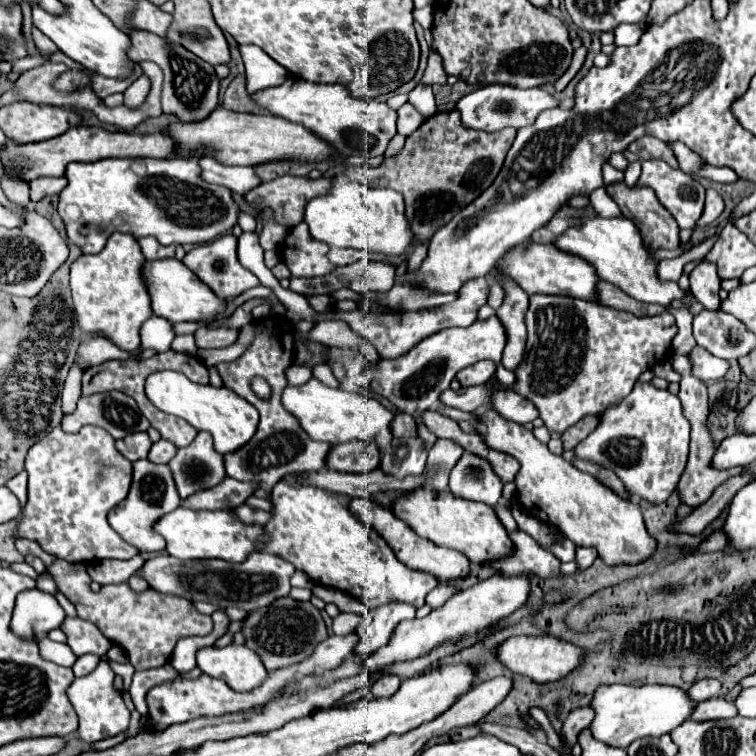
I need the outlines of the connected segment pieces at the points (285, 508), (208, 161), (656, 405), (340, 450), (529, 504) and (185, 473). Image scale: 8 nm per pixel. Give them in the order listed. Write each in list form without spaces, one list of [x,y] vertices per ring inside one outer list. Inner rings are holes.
[[[287,475],[273,487],[271,503],[273,503],[271,521],[265,525],[265,531],[271,535],[271,539],[267,545],[261,547],[261,551],[275,553],[287,559],[289,563],[295,565],[295,569],[307,573],[313,583],[321,583],[351,593],[353,597],[363,601],[369,611],[393,601],[421,607],[425,605],[427,593],[439,585],[437,577],[423,571],[413,571],[407,565],[403,565],[395,557],[391,547],[375,531],[367,529],[363,523],[359,523],[359,519],[355,519],[353,513],[347,511],[349,499],[343,499],[343,495],[331,495],[329,491],[319,491],[315,487],[299,487],[299,483],[295,483],[295,475]]]
[[[213,157],[199,159],[199,165],[203,167],[203,179],[207,179],[215,185],[225,185],[229,189],[237,189],[239,195],[247,195],[251,189],[255,189],[263,183],[263,179],[251,167],[223,165]]]
[[[637,381],[633,391],[623,401],[619,401],[617,405],[611,405],[607,411],[601,413],[599,425],[595,427],[595,431],[587,435],[587,439],[583,439],[575,447],[575,455],[601,463],[603,467],[611,469],[623,481],[629,495],[635,495],[649,503],[663,503],[675,491],[685,471],[687,455],[689,455],[689,431],[691,431],[691,425],[681,411],[681,401],[677,395],[657,389],[651,383]]]
[[[373,441],[341,443],[335,445],[327,455],[327,467],[335,471],[347,471],[347,473],[367,473],[377,469],[379,463],[381,463],[381,453]]]
[[[487,409],[477,415],[477,427],[479,425],[485,427],[485,431],[477,429],[477,433],[489,449],[507,453],[521,463],[521,469],[515,475],[515,487],[519,503],[527,515],[555,525],[575,545],[595,547],[607,565],[639,563],[655,551],[655,539],[649,537],[641,507],[635,501],[619,497],[593,475],[575,469],[561,455],[553,455],[529,429],[503,419],[495,409]]]
[[[205,431],[197,433],[191,445],[177,449],[169,467],[181,499],[187,499],[197,491],[211,489],[227,477],[225,461],[213,449],[213,439]]]

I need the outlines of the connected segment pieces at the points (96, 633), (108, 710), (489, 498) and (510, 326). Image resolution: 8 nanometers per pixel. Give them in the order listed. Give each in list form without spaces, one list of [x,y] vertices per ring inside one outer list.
[[[65,617],[65,623],[61,623],[59,629],[65,631],[67,645],[77,657],[83,653],[95,653],[99,657],[105,657],[111,647],[111,641],[107,641],[93,623],[79,617]]]
[[[103,659],[97,669],[87,675],[87,677],[79,677],[71,683],[71,687],[67,689],[67,695],[69,695],[69,701],[79,717],[79,729],[77,729],[77,735],[81,741],[85,743],[97,743],[101,739],[107,739],[107,737],[113,737],[121,731],[127,731],[129,727],[129,709],[125,707],[123,703],[123,695],[119,691],[113,689],[113,679],[115,679],[115,673],[113,669],[109,667],[109,663]]]
[[[463,453],[459,463],[451,469],[449,491],[461,499],[481,501],[485,505],[497,505],[501,499],[503,483],[491,471],[491,465],[471,453]]]
[[[491,271],[489,277],[493,281],[499,281],[503,285],[503,289],[507,291],[503,305],[497,309],[497,317],[507,331],[507,345],[503,349],[501,363],[509,371],[513,371],[521,363],[523,351],[525,351],[525,339],[527,339],[525,313],[527,313],[527,307],[529,307],[529,295],[521,287],[515,287],[515,283],[505,279],[497,271]]]

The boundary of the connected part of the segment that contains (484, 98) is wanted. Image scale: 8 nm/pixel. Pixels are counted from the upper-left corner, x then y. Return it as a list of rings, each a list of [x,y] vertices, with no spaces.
[[[485,85],[475,89],[473,93],[461,97],[457,101],[457,109],[461,113],[461,119],[467,127],[471,129],[481,129],[481,131],[499,131],[503,127],[529,127],[531,123],[535,123],[537,115],[545,109],[555,109],[559,107],[559,101],[555,97],[551,97],[549,93],[545,93],[543,89],[517,89],[517,87],[509,87],[509,85]]]

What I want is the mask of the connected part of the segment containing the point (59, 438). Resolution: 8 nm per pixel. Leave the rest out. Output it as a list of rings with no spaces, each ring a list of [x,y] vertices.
[[[87,425],[71,435],[55,427],[31,447],[25,471],[29,473],[27,503],[17,523],[15,539],[31,539],[45,553],[69,563],[131,559],[139,553],[107,521],[107,513],[127,497],[131,485],[131,463],[115,451],[115,439],[107,431]]]

